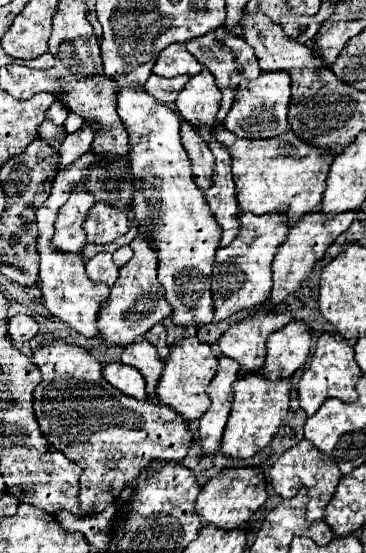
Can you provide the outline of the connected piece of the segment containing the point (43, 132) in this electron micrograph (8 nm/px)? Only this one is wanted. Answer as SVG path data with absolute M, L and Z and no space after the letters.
M43 121L43 123L41 123L41 127L39 127L39 135L41 135L43 139L57 141L57 139L63 135L63 127L53 125L51 121Z

